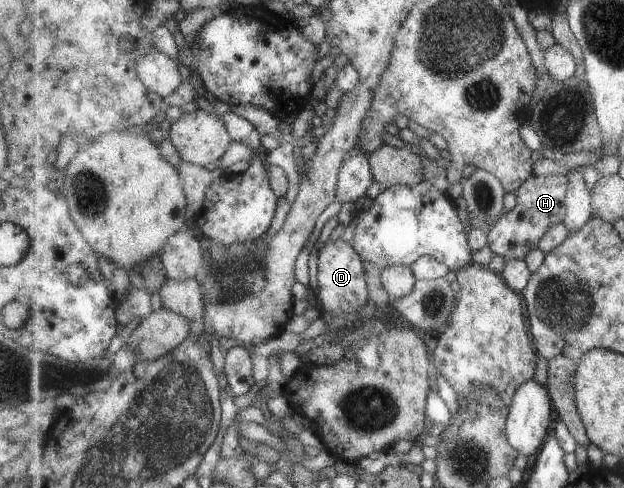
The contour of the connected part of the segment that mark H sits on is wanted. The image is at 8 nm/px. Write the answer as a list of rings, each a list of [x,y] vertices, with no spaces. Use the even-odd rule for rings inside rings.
[[[532,174],[515,191],[516,205],[514,208],[503,215],[488,232],[488,246],[491,252],[506,260],[525,260],[535,248],[540,246],[543,236],[550,228],[565,222],[567,190],[567,175],[550,174],[542,177]]]

